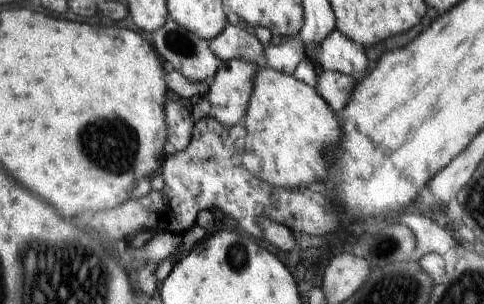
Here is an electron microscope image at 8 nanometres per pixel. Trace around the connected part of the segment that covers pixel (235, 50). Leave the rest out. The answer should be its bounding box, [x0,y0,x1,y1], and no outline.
[208,23,266,67]

